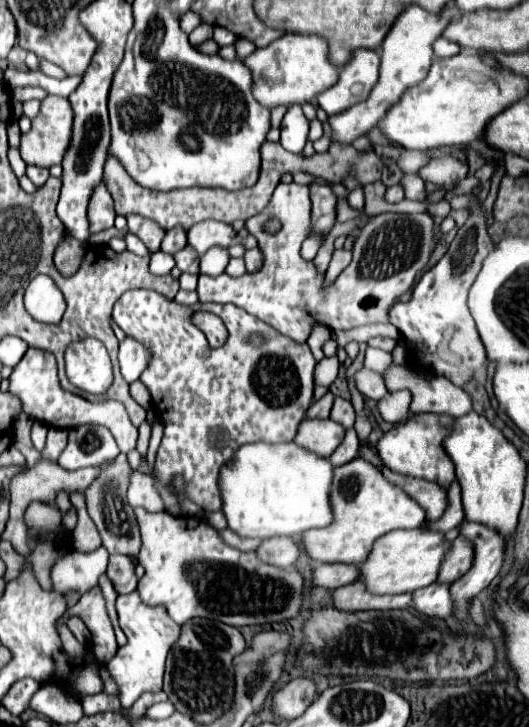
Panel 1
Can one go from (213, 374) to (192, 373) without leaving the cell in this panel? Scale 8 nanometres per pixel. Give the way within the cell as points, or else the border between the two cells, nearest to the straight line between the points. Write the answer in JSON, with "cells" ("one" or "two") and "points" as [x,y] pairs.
{"cells":"one","points":[[202,375]]}

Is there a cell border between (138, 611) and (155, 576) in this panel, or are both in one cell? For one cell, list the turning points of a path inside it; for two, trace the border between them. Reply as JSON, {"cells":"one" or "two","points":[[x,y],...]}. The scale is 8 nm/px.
{"cells":"two","points":[[137,591],[140,598],[146,604],[150,606],[164,605],[170,618],[176,624],[181,625]]}

